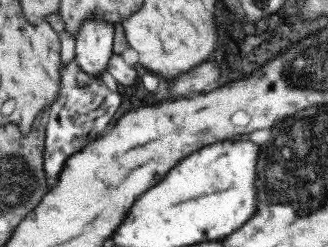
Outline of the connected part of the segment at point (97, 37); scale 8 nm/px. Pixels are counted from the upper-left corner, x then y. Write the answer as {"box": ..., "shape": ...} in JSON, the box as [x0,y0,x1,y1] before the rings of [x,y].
{"box":[74,20,115,78],"shape":[[[83,20],[74,33],[74,60],[87,74],[99,78],[113,54],[115,26],[103,20]]]}

